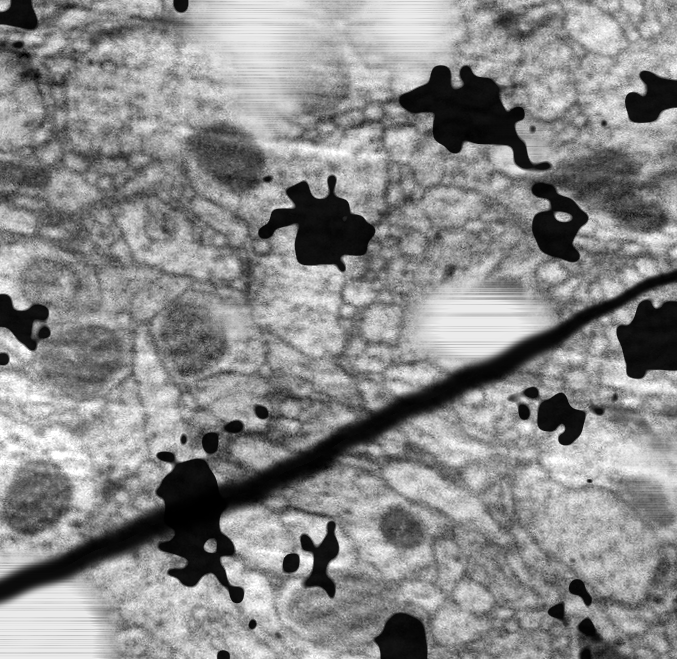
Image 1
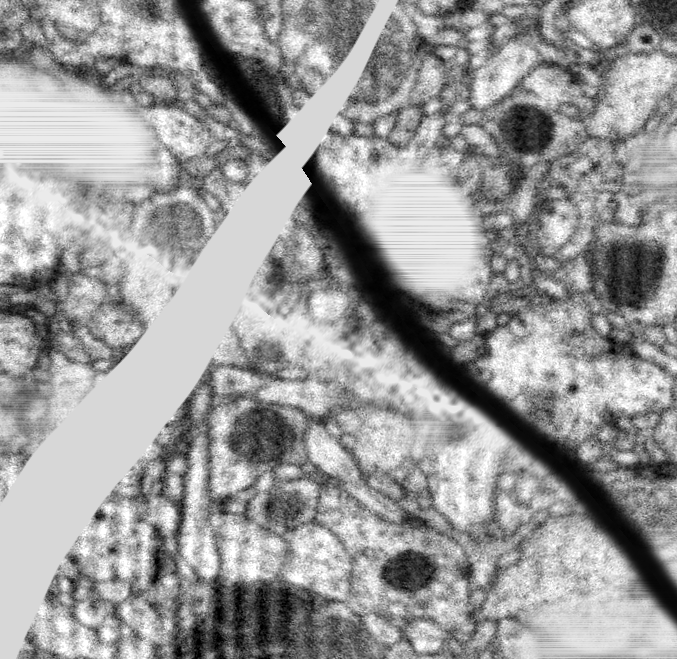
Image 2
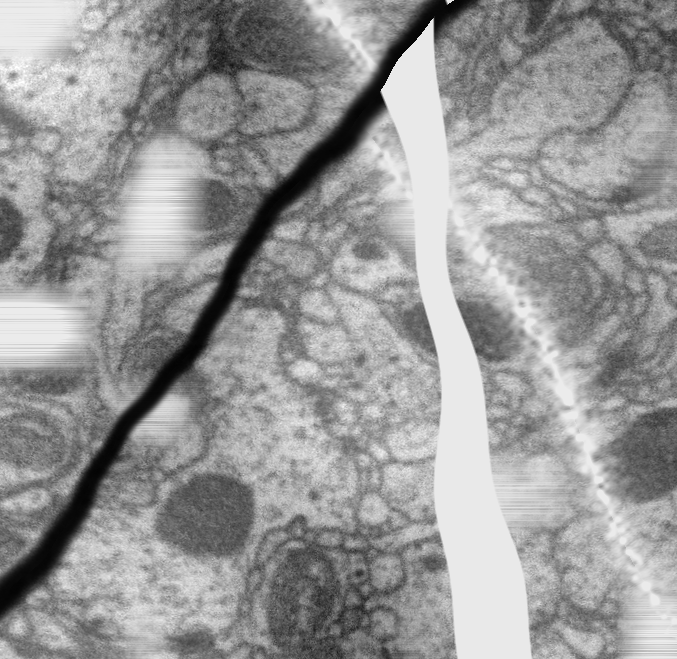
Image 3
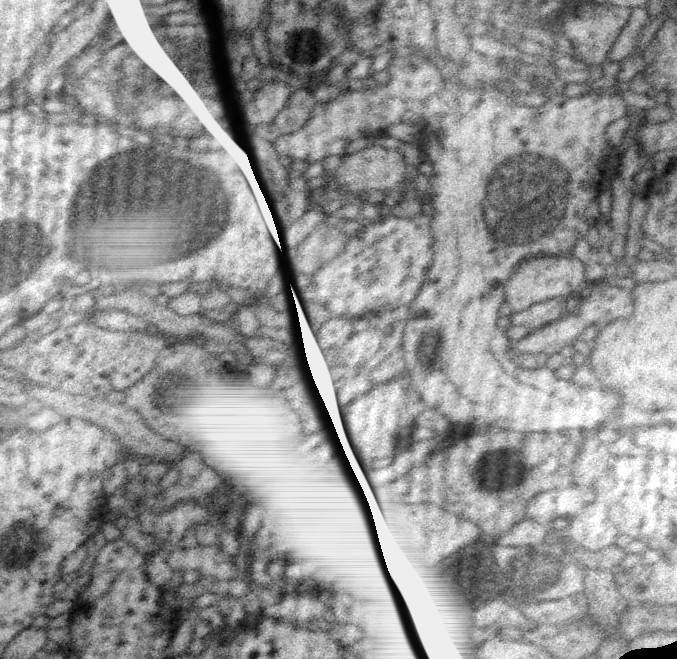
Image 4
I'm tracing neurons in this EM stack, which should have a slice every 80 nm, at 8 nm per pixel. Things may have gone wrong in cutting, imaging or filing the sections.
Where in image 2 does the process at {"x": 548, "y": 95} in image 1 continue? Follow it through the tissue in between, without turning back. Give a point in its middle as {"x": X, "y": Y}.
{"x": 637, "y": 81}

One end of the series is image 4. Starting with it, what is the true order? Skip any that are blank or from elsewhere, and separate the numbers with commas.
4, 2, 3, 1

